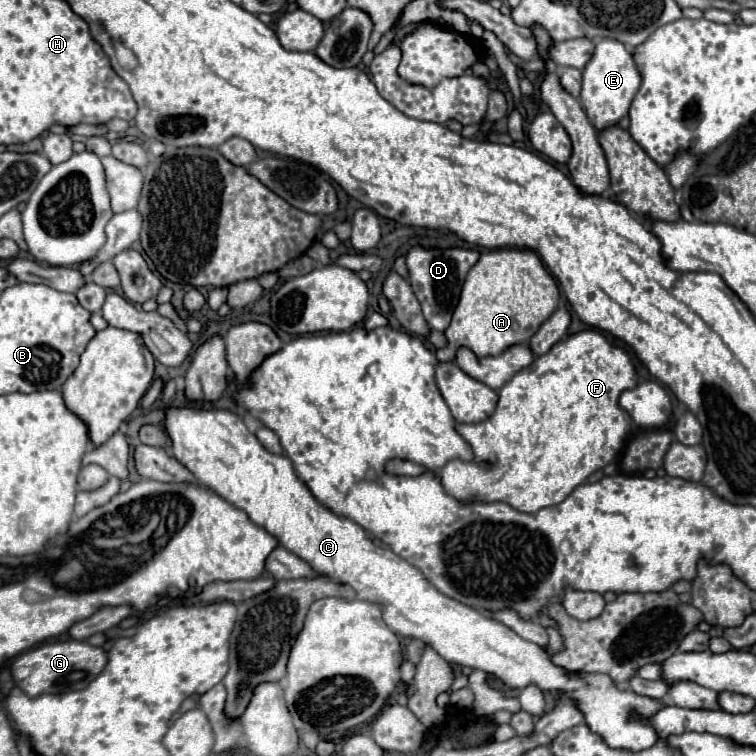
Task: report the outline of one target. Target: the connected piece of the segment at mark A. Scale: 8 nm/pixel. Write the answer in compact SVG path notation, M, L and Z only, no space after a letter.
M499 248L483 252L467 274L451 326L445 330L449 344L437 350L437 358L441 362L455 360L459 346L471 348L477 356L495 356L513 344L529 342L557 304L559 286L533 250Z

